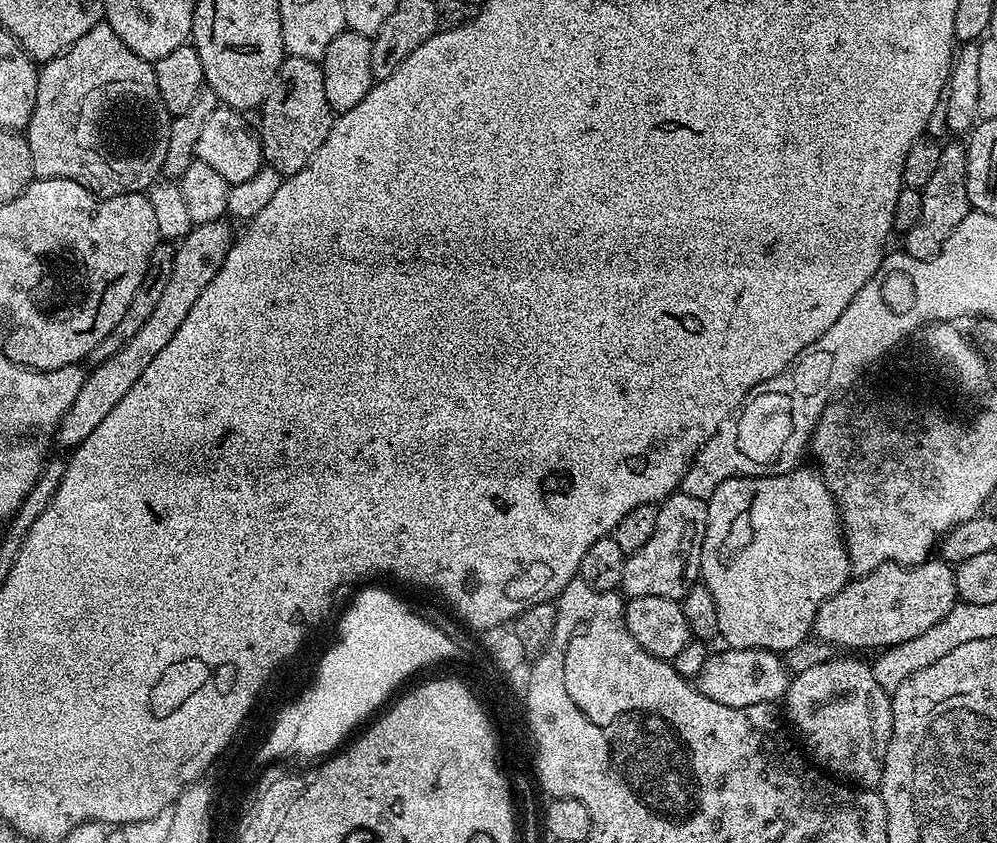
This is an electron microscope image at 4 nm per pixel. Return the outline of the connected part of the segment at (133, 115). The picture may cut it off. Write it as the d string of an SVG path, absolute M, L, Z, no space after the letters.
M101 22L86 34L82 34L82 38L78 38L78 42L71 44L59 56L55 56L52 60L43 61L39 73L38 98L34 102L34 114L30 118L26 129L30 158L34 158L34 177L42 180L46 178L66 178L78 182L94 193L106 196L115 196L121 192L147 193L148 189L157 183L158 177L164 171L166 146L170 142L170 126L173 117L162 102L162 94L158 94L155 67L138 54L134 54L134 50L130 50L130 46L126 46L126 42L122 42L122 38L118 38L118 34L114 34L114 30L107 22Z

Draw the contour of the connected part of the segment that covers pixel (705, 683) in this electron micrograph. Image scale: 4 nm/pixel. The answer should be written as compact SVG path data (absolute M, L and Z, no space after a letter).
M725 647L723 651L713 651L700 671L698 687L706 698L714 698L722 706L741 708L779 701L787 692L790 673L777 653L761 648Z

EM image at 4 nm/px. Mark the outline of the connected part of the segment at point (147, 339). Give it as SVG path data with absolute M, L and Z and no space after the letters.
M215 220L214 222L195 225L184 239L175 245L173 254L173 270L170 272L169 281L162 298L151 311L145 325L138 330L134 338L130 339L113 357L107 358L101 364L95 365L85 375L82 390L78 390L78 398L62 418L60 427L56 429L54 437L57 445L61 444L65 450L76 448L86 438L90 438L90 430L122 402L122 397L130 391L130 386L138 382L142 370L154 362L154 358L174 338L178 326L182 326L186 314L190 314L194 302L198 302L202 290L210 286L210 278L222 270L222 262L226 262L226 254L232 248L234 232L231 232L227 221Z

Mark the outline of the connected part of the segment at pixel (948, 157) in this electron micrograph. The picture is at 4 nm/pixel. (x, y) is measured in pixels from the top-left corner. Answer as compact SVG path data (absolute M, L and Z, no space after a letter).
M963 143L947 144L940 149L938 166L930 177L930 182L922 189L922 214L918 222L909 232L903 233L904 250L918 261L931 260L940 252L941 246L950 238L955 228L960 227L962 218L970 211L966 194L966 166L968 165L968 149Z

